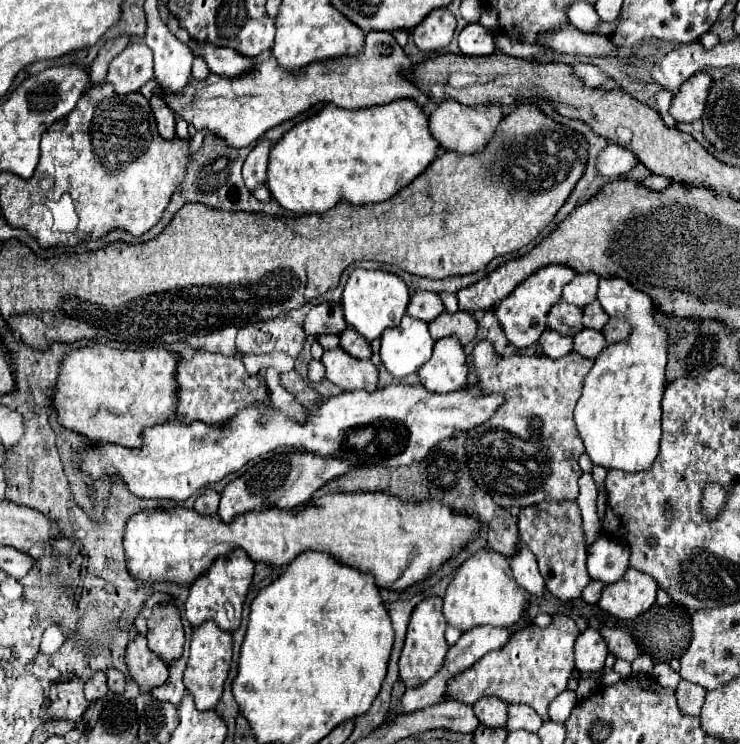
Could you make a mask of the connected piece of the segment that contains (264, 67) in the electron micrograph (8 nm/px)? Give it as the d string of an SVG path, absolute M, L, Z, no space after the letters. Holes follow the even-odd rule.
M374 30L366 34L364 52L356 60L326 60L304 68L302 72L286 72L274 58L264 60L240 78L222 78L210 74L204 82L192 82L180 94L168 94L162 90L166 104L174 114L194 124L196 130L208 128L220 134L230 146L242 148L256 142L270 128L306 112L314 104L334 104L340 108L370 108L376 104L388 104L398 98L414 98L420 106L428 104L428 96L422 94L412 82L400 76L400 70L412 68L412 62L404 54L402 46L390 32ZM226 80L226 94L218 96L218 82Z

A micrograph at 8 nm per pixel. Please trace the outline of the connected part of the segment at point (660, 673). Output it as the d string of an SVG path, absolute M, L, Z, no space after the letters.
M656 663L653 669L655 680L663 687L676 689L681 680L680 673L674 672L668 663Z

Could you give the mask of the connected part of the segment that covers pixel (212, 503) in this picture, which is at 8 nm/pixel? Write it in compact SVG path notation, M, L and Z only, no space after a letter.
M204 490L194 502L194 510L198 514L216 514L218 502L220 502L220 494L216 490Z

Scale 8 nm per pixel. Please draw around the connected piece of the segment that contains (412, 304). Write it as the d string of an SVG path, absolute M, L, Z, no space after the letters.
M418 290L408 302L408 314L424 322L432 322L436 316L440 316L440 312L446 312L446 308L440 294L436 292Z

